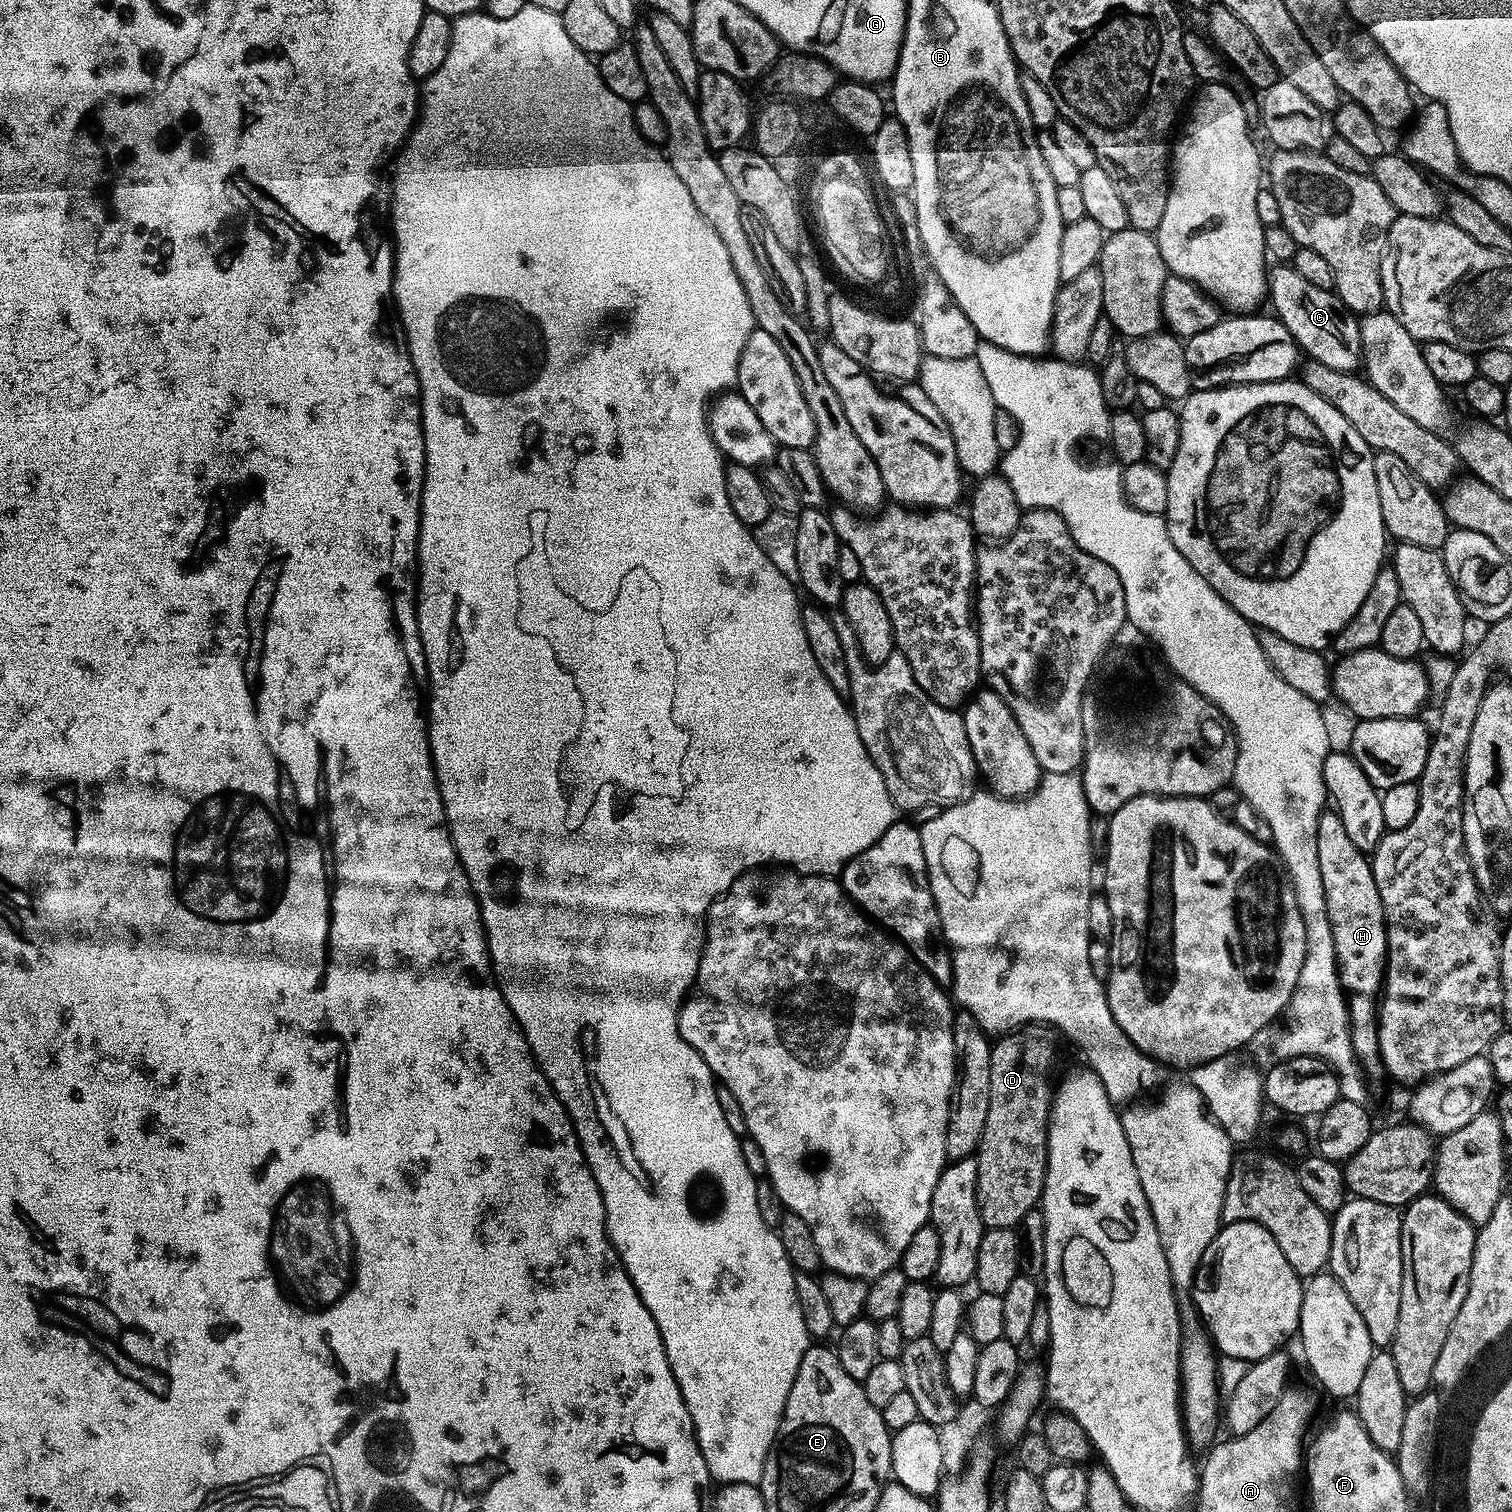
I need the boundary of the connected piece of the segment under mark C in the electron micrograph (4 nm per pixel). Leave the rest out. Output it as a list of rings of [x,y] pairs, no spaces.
[[[1280,262],[1268,273],[1268,296],[1270,297],[1270,304],[1272,300],[1273,309],[1271,308],[1271,311],[1276,319],[1284,323],[1286,330],[1290,330],[1290,334],[1300,345],[1300,351],[1305,357],[1322,362],[1324,366],[1330,366],[1333,370],[1342,370],[1343,372],[1356,372],[1361,367],[1360,320],[1356,313],[1351,312],[1340,301],[1335,291],[1322,286],[1313,286],[1311,282],[1306,282],[1306,278],[1302,278],[1302,274],[1296,272],[1295,267]]]

